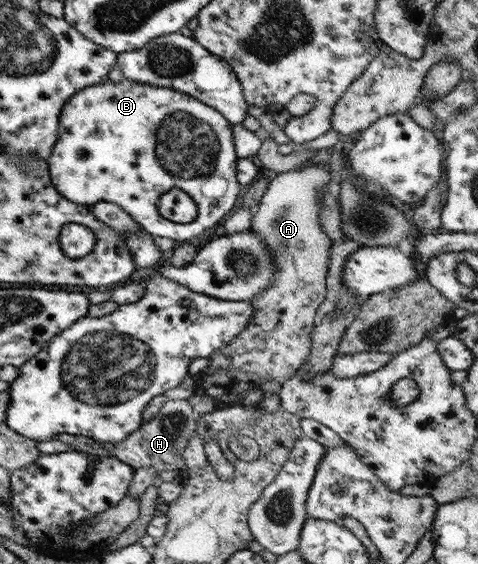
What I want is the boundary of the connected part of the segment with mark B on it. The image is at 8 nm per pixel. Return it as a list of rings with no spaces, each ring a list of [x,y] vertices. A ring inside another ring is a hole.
[[[109,79],[101,84],[87,87],[74,93],[61,108],[58,128],[57,139],[52,145],[50,156],[46,159],[48,168],[49,179],[53,187],[65,198],[73,203],[79,205],[87,205],[91,207],[97,202],[109,202],[118,205],[127,215],[130,215],[143,229],[150,233],[152,236],[158,235],[173,239],[177,243],[182,243],[185,239],[199,235],[205,229],[213,227],[217,224],[223,216],[235,205],[238,195],[243,193],[239,182],[236,180],[236,161],[238,160],[237,154],[234,150],[232,142],[232,124],[230,124],[218,111],[212,107],[205,105],[193,97],[181,94],[177,91],[171,90],[169,87],[157,87],[155,85],[147,85],[145,83],[135,83],[128,79],[121,80],[121,82],[111,82]],[[177,188],[184,191],[196,205],[196,216],[193,221],[189,223],[173,223],[167,219],[163,219],[157,213],[158,197],[170,189]]]

